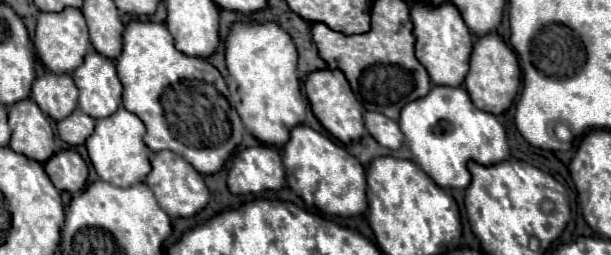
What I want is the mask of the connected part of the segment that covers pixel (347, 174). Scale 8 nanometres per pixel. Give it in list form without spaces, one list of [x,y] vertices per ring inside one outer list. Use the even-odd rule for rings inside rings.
[[[296,125],[292,137],[284,145],[284,167],[290,189],[304,199],[306,205],[314,205],[328,215],[350,217],[366,211],[366,173],[360,161],[330,137],[314,131],[308,125]]]

